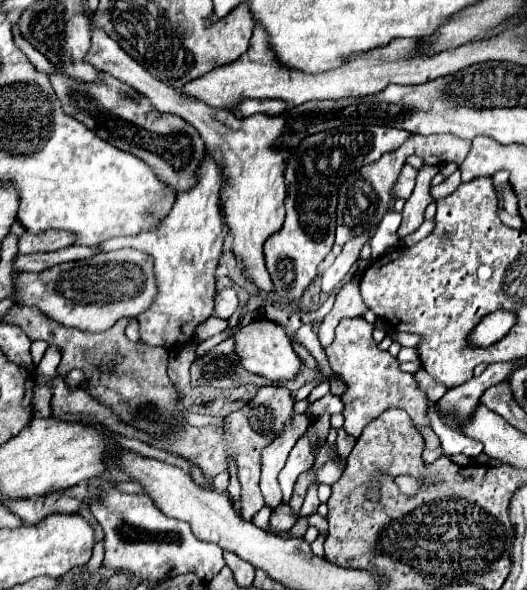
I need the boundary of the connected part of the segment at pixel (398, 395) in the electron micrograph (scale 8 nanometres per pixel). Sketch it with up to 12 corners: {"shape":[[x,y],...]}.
{"shape":[[341,319],[325,349],[347,385],[345,431],[355,439],[391,407],[415,429],[431,403],[413,375],[371,337]]}

